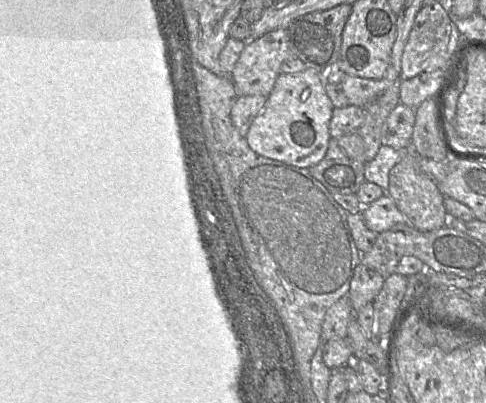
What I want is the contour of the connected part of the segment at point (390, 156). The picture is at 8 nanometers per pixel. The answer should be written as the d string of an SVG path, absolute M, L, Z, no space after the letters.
M381 145L376 156L364 166L365 181L381 187L384 193L389 186L389 172L400 161L403 151Z

